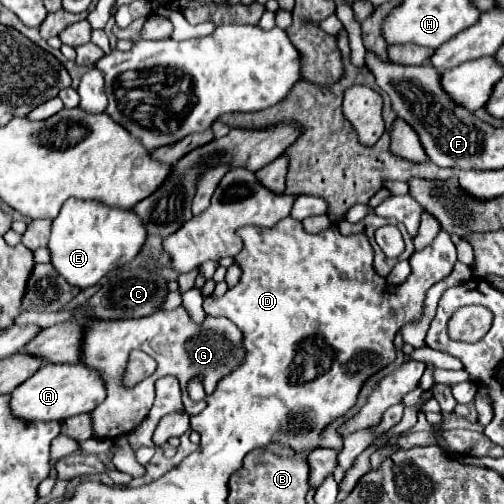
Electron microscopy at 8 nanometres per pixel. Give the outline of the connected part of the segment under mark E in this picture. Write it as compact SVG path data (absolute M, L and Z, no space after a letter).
M71 198L61 208L61 214L53 220L49 250L51 262L69 284L89 288L97 284L107 272L131 262L143 248L147 230L141 218L133 210L121 210L105 206L99 200L77 200Z

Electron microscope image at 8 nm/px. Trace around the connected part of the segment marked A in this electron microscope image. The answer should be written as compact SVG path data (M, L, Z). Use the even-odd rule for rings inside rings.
M45 364L29 380L11 392L11 406L25 420L67 420L71 416L95 410L107 396L105 382L97 370L87 364Z

